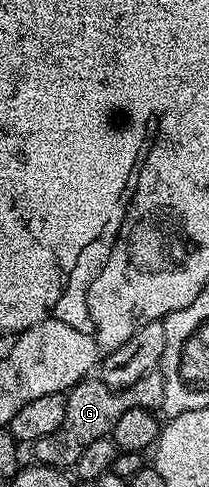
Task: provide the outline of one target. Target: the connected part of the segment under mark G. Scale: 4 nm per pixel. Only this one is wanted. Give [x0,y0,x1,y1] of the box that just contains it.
[31,370,165,469]

